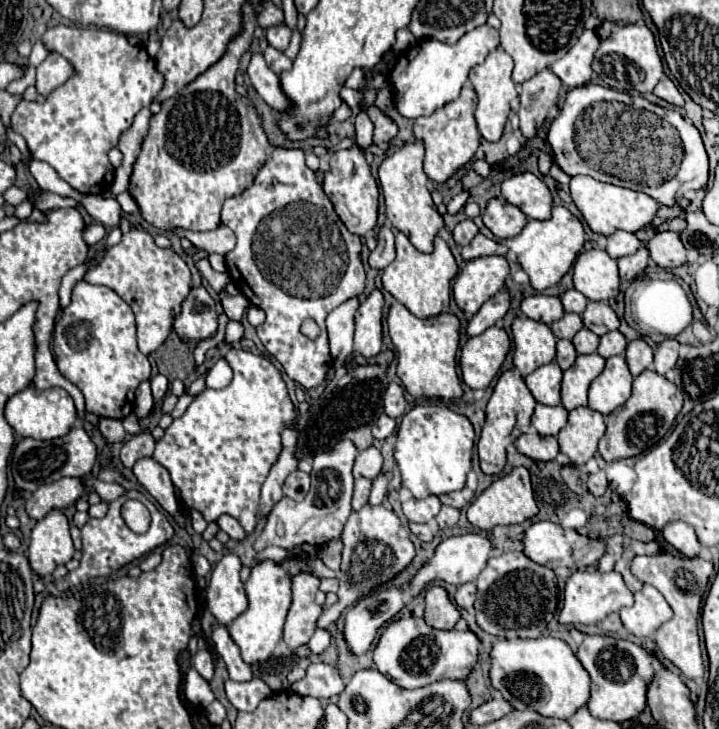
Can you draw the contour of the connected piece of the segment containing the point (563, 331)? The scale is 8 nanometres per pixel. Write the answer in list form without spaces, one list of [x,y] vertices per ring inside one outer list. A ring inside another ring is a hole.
[[[565,314],[561,320],[551,324],[553,334],[557,338],[567,338],[567,340],[571,340],[581,328],[583,328],[583,320],[579,314]]]

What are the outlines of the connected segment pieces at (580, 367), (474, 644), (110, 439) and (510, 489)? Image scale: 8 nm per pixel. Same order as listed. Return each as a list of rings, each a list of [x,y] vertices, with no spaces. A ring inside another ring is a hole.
[[[599,354],[577,356],[575,364],[563,372],[561,400],[567,410],[587,406],[589,384],[603,372],[605,360]]]
[[[403,616],[389,622],[389,626],[383,630],[373,652],[373,660],[377,670],[389,676],[397,686],[421,688],[443,678],[467,678],[477,662],[479,644],[479,638],[471,630],[437,630],[425,624],[423,618]]]
[[[101,418],[99,420],[99,430],[101,430],[101,436],[103,436],[103,440],[107,444],[117,444],[117,442],[123,442],[125,440],[125,430],[123,430],[121,420]]]
[[[525,466],[515,468],[511,474],[497,478],[479,498],[471,502],[467,508],[467,518],[473,526],[481,530],[491,530],[493,526],[499,524],[523,524],[525,520],[533,518],[537,514],[537,504],[533,498],[533,488],[531,488],[531,476]]]

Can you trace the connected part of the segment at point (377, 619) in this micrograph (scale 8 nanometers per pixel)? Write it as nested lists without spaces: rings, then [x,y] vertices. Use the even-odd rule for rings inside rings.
[[[391,584],[379,586],[347,610],[345,640],[353,654],[365,654],[379,626],[389,622],[403,608],[403,592],[405,590],[395,590]]]

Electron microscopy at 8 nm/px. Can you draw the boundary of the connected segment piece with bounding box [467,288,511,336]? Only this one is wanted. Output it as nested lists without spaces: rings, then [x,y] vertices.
[[[503,288],[499,290],[495,296],[491,296],[481,308],[479,312],[469,320],[469,326],[467,326],[467,334],[469,336],[477,336],[481,332],[485,332],[487,328],[491,328],[497,320],[501,320],[507,310],[511,306],[511,296],[509,296],[509,290]]]

